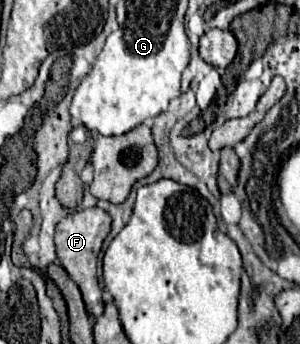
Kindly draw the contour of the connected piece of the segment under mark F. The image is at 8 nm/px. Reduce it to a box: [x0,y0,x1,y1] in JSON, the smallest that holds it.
[56,208,112,318]

